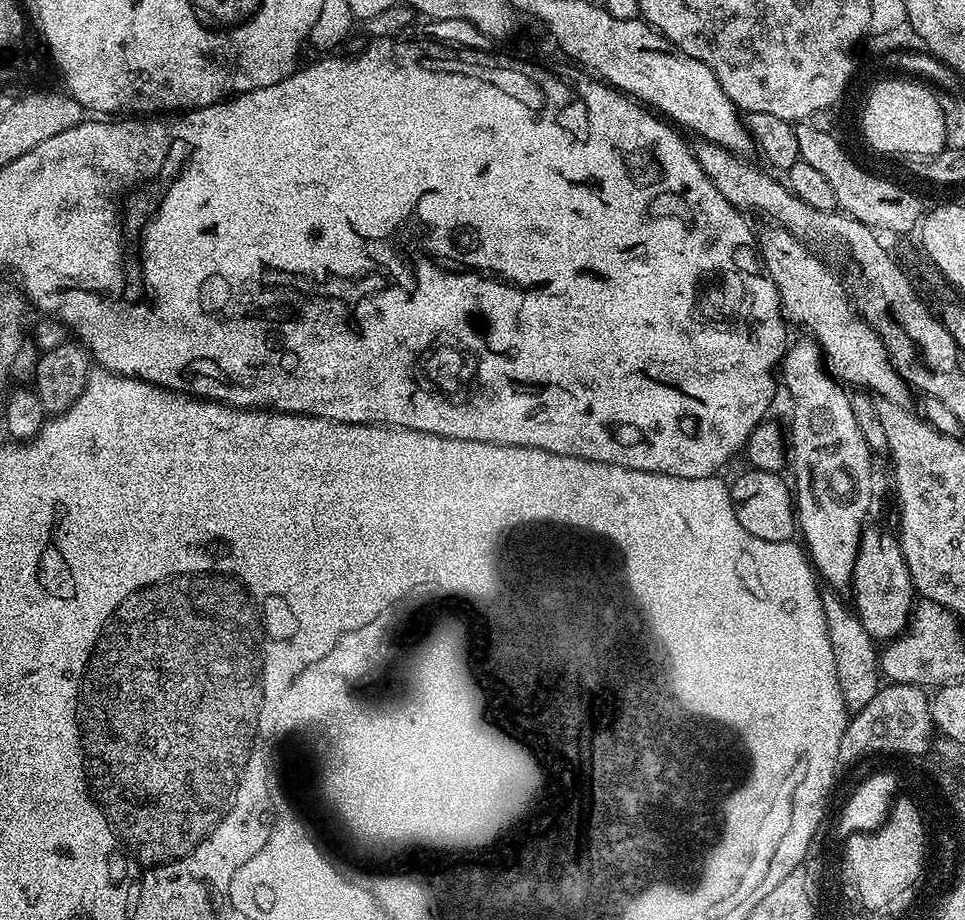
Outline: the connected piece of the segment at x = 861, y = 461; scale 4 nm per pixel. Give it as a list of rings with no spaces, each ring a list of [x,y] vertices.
[[[811,338],[803,339],[791,341],[782,361],[782,388],[783,391],[784,388],[788,391],[788,396],[792,399],[790,472],[792,468],[793,474],[796,475],[794,503],[798,532],[801,537],[804,535],[804,544],[808,547],[807,559],[818,573],[819,579],[829,589],[844,590],[851,585],[860,535],[869,523],[868,511],[872,508],[872,456],[874,452],[868,447],[866,438],[862,438],[862,426],[858,426],[858,418],[854,418],[852,398],[846,391],[845,385],[838,382],[836,377],[828,371],[824,362],[824,353],[820,351],[816,341]]]

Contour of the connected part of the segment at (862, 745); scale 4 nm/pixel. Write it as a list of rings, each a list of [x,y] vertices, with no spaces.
[[[915,684],[883,685],[869,705],[855,713],[848,721],[839,743],[839,758],[843,765],[852,764],[872,752],[891,752],[898,756],[901,750],[924,752],[926,742],[934,736],[931,705],[927,693]]]

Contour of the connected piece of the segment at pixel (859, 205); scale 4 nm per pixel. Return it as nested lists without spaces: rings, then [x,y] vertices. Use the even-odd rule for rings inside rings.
[[[810,122],[795,125],[798,150],[801,160],[810,162],[830,182],[839,211],[853,216],[858,222],[884,232],[908,232],[917,227],[922,219],[920,200],[912,192],[907,192],[900,184],[887,180],[884,176],[871,176],[864,168],[859,168],[848,157],[848,152],[835,140],[832,132],[814,130]]]

